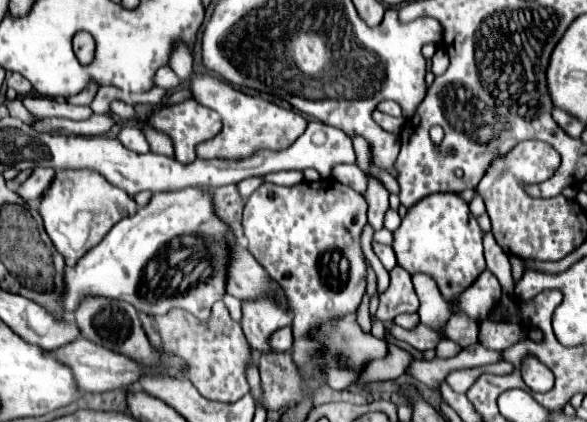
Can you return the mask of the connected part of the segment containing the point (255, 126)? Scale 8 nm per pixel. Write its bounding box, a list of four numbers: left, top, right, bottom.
[169,44,307,158]

